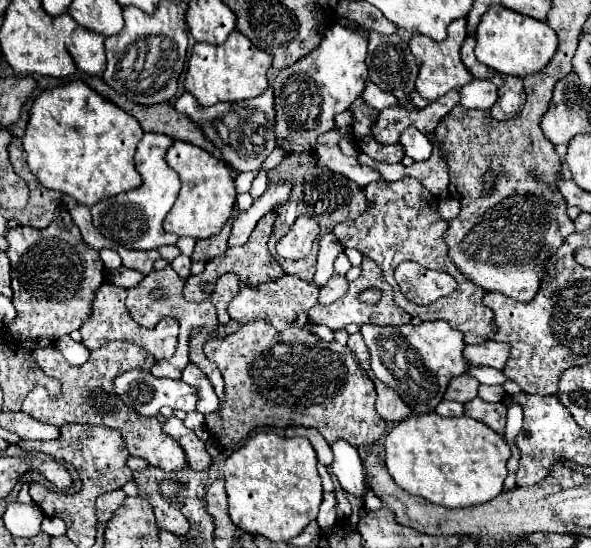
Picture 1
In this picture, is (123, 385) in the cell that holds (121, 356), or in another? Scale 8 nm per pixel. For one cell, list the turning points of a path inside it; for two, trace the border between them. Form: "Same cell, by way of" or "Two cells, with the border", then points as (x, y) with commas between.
Two cells, with the border (142, 370), (141, 368), (127, 369), (127, 371), (123, 371), (119, 376), (116, 376), (116, 379), (113, 381), (114, 392), (127, 405)

